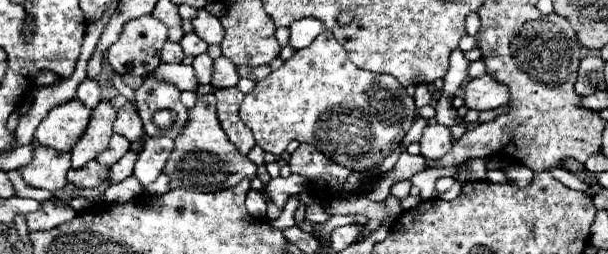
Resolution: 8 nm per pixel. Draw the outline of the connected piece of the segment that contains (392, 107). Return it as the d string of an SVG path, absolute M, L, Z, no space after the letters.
M323 31L309 47L295 51L289 61L269 73L265 81L259 81L257 87L245 95L239 115L253 131L257 145L263 151L269 151L264 155L265 164L276 161L275 155L281 155L289 141L297 139L299 143L315 145L315 149L319 149L319 153L323 153L329 161L359 171L371 169L371 165L381 165L383 159L397 149L415 119L415 101L407 95L405 87L395 81L395 77L355 67L347 57L347 51L343 51L339 41L335 41L333 33Z

